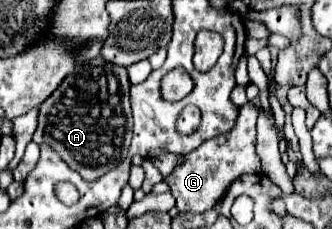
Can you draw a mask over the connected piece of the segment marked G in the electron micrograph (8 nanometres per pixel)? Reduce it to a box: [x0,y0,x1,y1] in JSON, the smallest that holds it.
[163,103,261,212]

